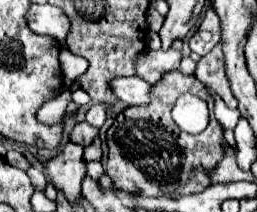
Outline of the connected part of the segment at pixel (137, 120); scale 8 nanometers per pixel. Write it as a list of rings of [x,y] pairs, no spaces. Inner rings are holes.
[[[179,70],[167,72],[159,82],[151,86],[151,104],[129,106],[125,108],[113,122],[107,132],[109,160],[107,174],[113,184],[125,192],[133,192],[139,196],[179,196],[179,188],[189,180],[191,170],[209,170],[223,156],[221,148],[223,128],[213,118],[213,98],[207,94],[205,86],[195,76],[183,76]],[[191,92],[203,98],[209,104],[211,120],[203,134],[187,134],[183,132],[171,118],[171,108],[175,100]]]

